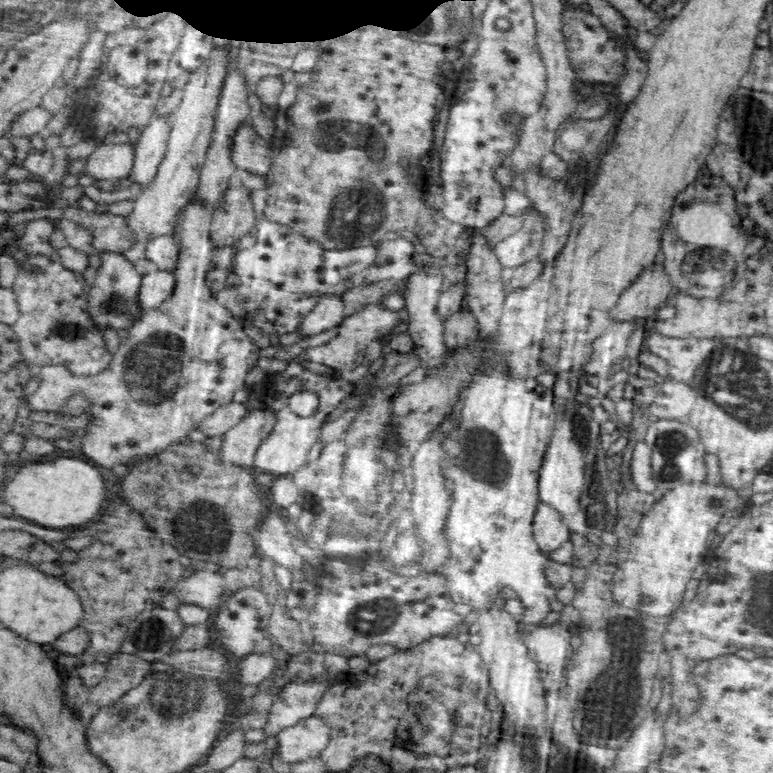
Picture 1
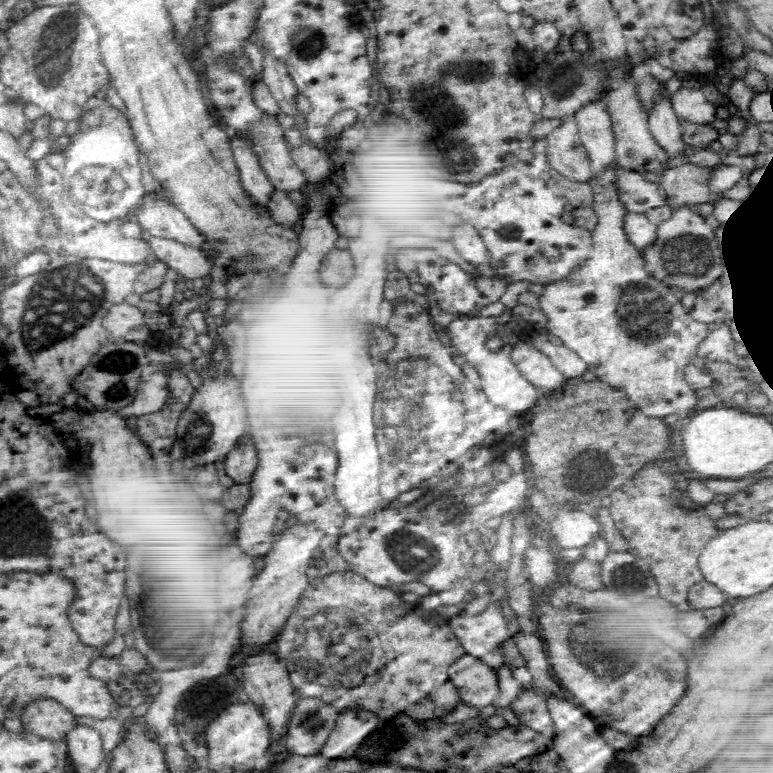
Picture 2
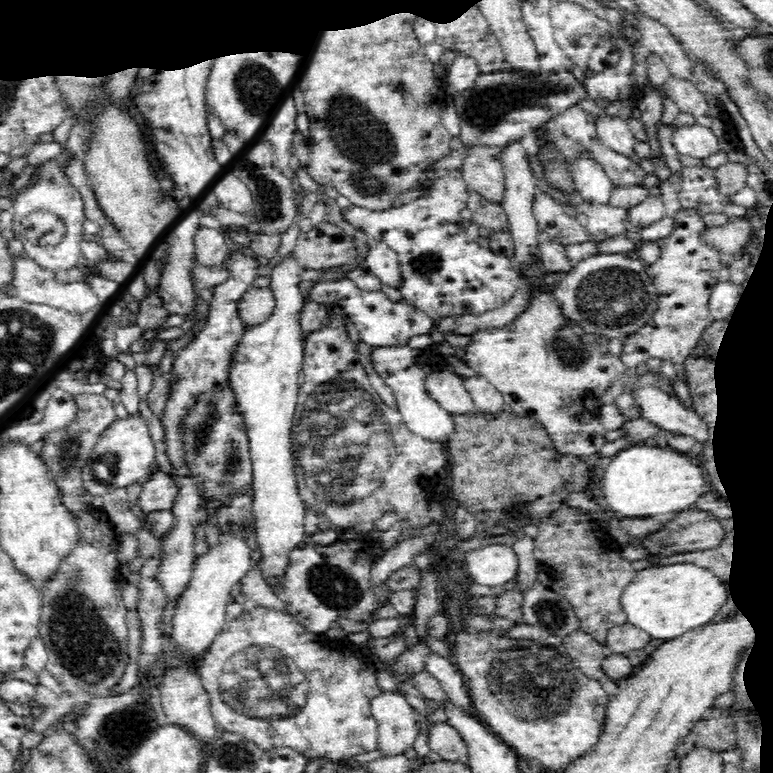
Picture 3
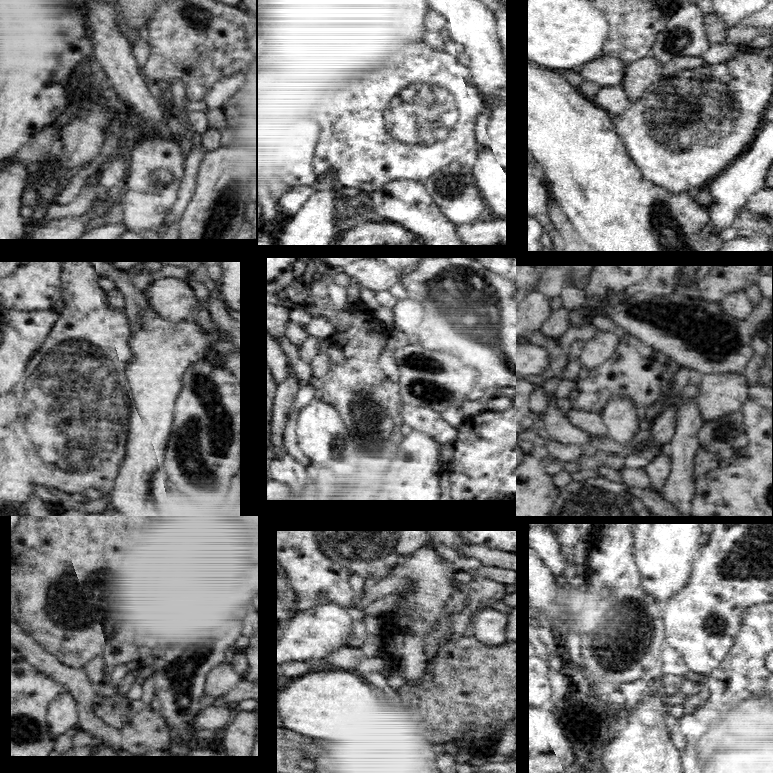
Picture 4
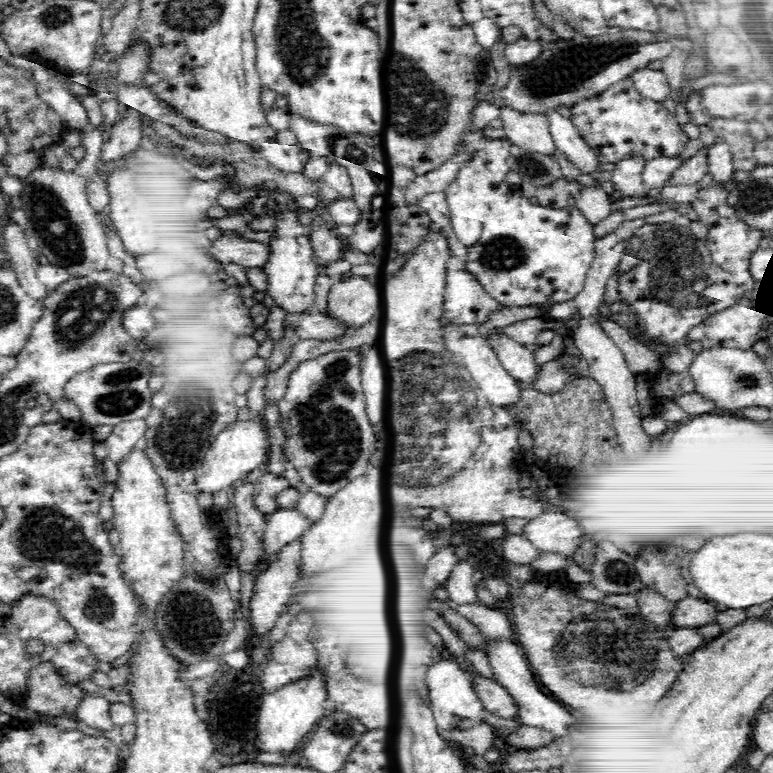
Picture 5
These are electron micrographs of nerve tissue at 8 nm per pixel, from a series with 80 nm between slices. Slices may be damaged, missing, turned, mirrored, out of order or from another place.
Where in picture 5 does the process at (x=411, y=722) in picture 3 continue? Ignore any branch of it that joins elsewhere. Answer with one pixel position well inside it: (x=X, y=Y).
(x=452, y=698)

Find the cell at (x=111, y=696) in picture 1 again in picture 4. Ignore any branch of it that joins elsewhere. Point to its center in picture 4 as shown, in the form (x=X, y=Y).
(x=638, y=75)

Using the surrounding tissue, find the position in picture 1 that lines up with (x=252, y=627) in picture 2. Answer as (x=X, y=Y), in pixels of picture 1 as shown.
(x=531, y=701)

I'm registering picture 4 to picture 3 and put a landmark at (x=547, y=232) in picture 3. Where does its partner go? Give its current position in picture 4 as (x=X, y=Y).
(x=658, y=456)

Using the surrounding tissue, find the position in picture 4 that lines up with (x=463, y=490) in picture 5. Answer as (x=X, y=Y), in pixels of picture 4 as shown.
(x=31, y=478)

